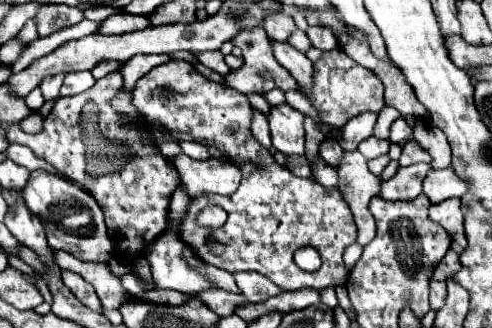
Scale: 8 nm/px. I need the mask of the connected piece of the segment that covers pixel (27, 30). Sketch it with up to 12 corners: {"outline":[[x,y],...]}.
{"outline":[[30,19],[16,35],[20,43],[38,39],[36,21]]}

